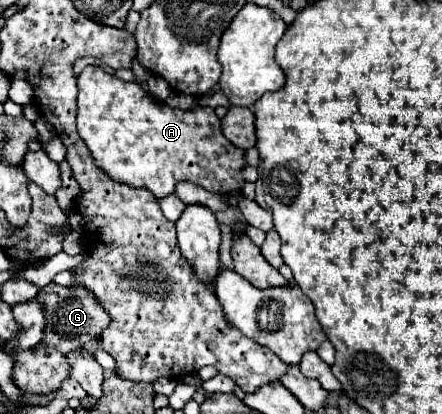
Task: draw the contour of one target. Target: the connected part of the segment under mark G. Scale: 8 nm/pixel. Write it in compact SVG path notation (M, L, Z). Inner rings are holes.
M48 283L46 287L40 289L36 299L42 301L42 305L46 309L46 321L48 321L42 343L58 345L58 349L62 349L62 353L70 353L76 347L90 347L92 343L96 343L102 329L110 323L110 317L106 317L104 309L84 291L86 289L74 291L74 289L56 285L56 283Z

